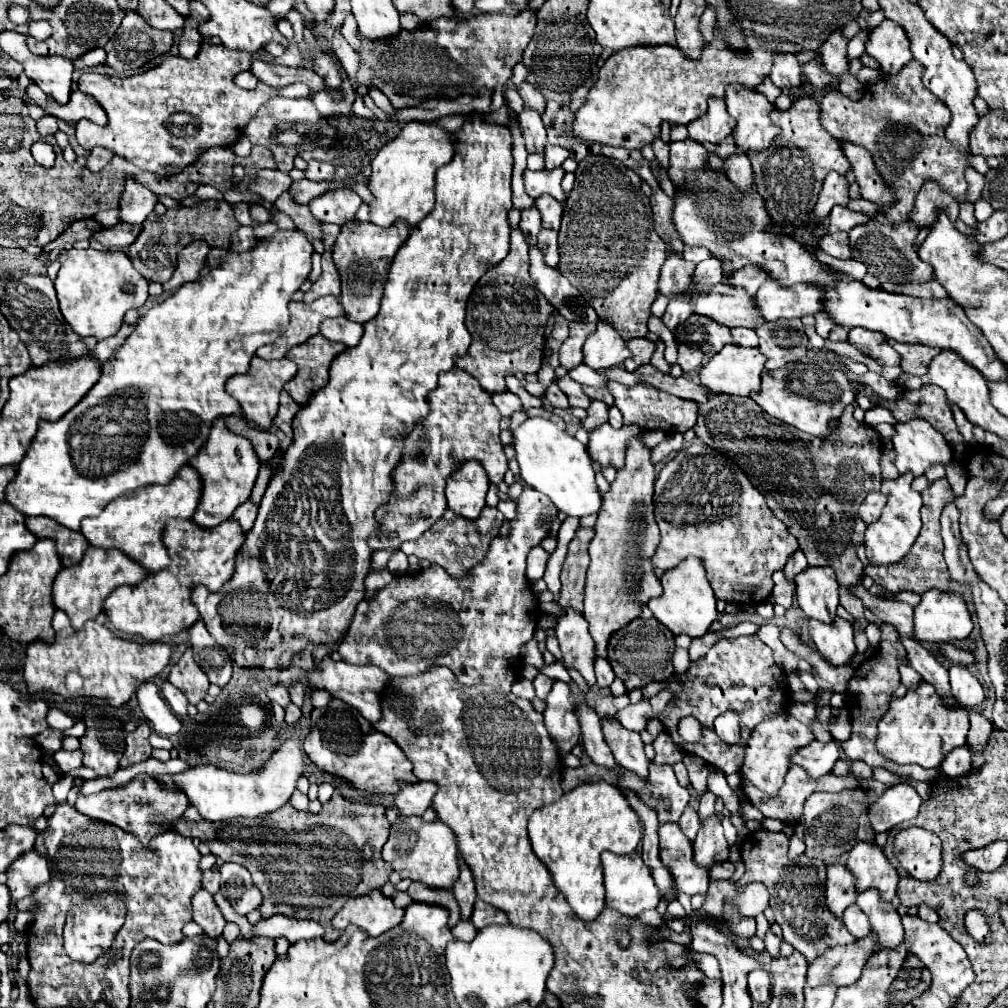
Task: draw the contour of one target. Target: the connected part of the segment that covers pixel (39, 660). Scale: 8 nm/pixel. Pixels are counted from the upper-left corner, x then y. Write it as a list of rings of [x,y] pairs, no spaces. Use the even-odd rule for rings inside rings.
[[[55,611],[53,629],[55,629],[55,641],[51,645],[35,641],[27,647],[23,677],[29,693],[49,691],[65,699],[95,697],[107,701],[111,707],[121,707],[131,699],[131,695],[137,691],[141,683],[159,675],[171,657],[171,647],[165,643],[139,645],[123,641],[113,637],[113,633],[97,621],[87,621],[83,629],[73,631],[69,617],[63,611]],[[69,673],[77,673],[83,681],[75,693],[69,691],[65,685]]]

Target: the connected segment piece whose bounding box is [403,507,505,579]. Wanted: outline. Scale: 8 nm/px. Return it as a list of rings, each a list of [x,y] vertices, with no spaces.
[[[483,507],[479,519],[475,519],[475,523],[467,523],[465,519],[459,517],[447,517],[447,511],[441,515],[441,519],[435,521],[435,527],[431,527],[431,531],[423,533],[417,541],[407,541],[403,543],[403,553],[405,555],[417,555],[419,559],[427,559],[431,563],[437,563],[441,567],[445,567],[445,571],[449,575],[453,575],[455,579],[461,579],[463,575],[467,575],[471,571],[471,567],[475,563],[479,563],[483,559],[483,555],[489,549],[491,539],[497,535],[497,529],[501,527],[501,523],[505,521],[503,513],[497,511],[495,507]]]

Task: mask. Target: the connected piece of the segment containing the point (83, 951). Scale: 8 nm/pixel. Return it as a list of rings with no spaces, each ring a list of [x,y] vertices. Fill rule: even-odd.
[[[91,901],[75,903],[71,907],[71,911],[67,913],[67,923],[65,923],[65,929],[63,929],[65,953],[73,961],[93,963],[95,959],[99,959],[99,955],[103,955],[105,951],[111,949],[115,935],[123,925],[125,915],[127,915],[127,909],[125,909],[123,901],[117,901],[113,905],[101,905],[101,903],[91,903]]]

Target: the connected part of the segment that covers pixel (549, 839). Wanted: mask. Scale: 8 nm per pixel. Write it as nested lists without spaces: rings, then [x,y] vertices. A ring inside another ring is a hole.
[[[605,781],[583,783],[571,793],[565,793],[557,803],[541,807],[531,815],[529,839],[533,853],[549,869],[553,883],[565,895],[567,903],[583,921],[597,919],[605,907],[603,867],[599,855],[611,851],[629,855],[641,841],[641,823],[629,807],[625,795]]]

